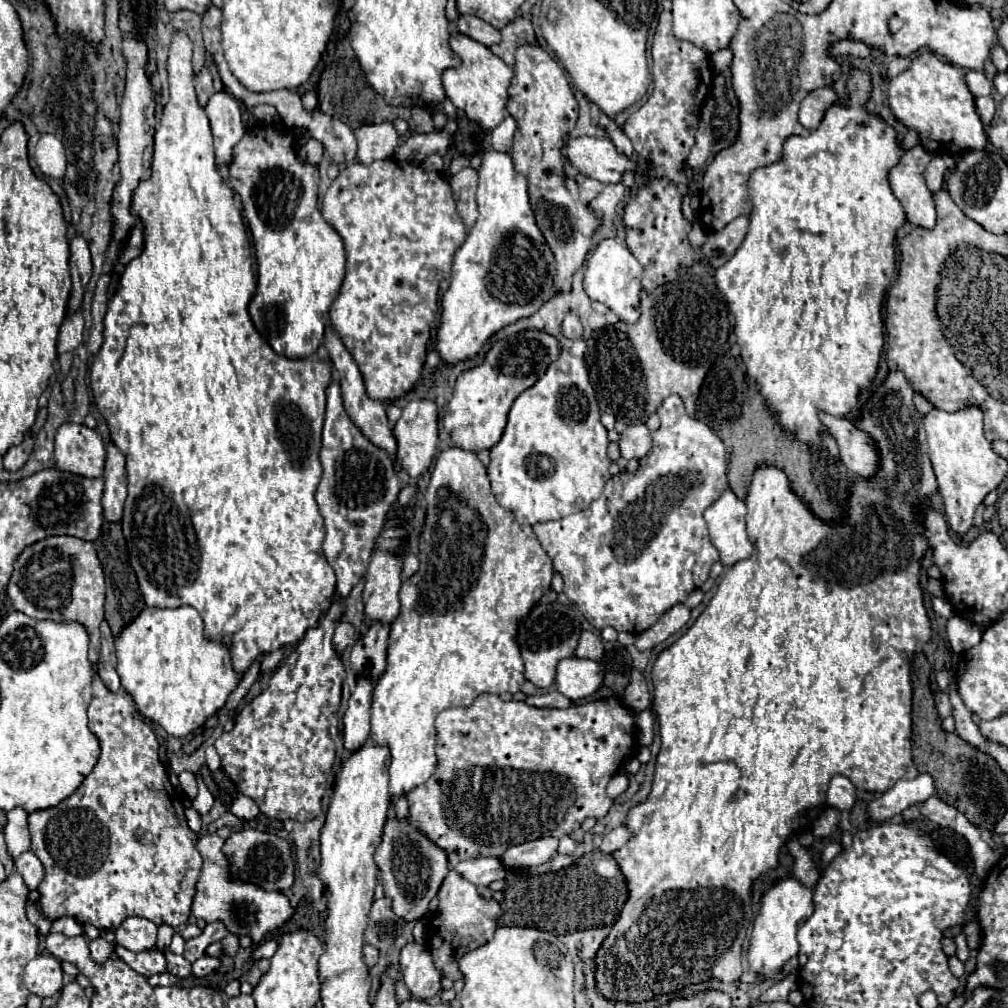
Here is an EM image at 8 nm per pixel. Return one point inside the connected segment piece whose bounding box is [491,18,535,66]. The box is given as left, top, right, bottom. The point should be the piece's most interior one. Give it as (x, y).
(520, 31)

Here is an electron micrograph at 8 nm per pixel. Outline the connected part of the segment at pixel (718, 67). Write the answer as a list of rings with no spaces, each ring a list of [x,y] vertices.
[[[729,48],[715,52],[715,54],[711,56],[711,66],[713,66],[713,72],[715,72],[715,74],[721,74],[721,70],[729,68],[731,58],[733,58],[733,54],[731,54],[731,50],[729,50]]]

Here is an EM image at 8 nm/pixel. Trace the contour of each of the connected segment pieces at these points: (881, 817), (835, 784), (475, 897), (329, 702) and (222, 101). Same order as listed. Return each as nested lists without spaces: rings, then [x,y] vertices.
[[[919,774],[913,780],[899,780],[891,790],[879,794],[867,806],[867,816],[871,822],[887,822],[899,816],[907,806],[921,804],[935,794],[935,786],[929,774]]]
[[[833,776],[827,790],[827,804],[837,810],[851,810],[855,804],[855,786],[845,776]]]
[[[453,868],[445,876],[445,880],[439,888],[437,899],[437,916],[434,916],[430,923],[437,932],[437,936],[427,938],[429,948],[431,948],[429,952],[433,956],[437,970],[455,982],[455,980],[463,978],[463,974],[459,970],[459,958],[463,954],[487,944],[489,940],[493,940],[493,934],[499,928],[499,918],[501,918],[503,910],[495,898],[491,898],[491,900],[481,898],[477,888],[471,882],[467,882],[465,878],[461,878]]]
[[[333,596],[333,606],[321,618],[317,628],[311,628],[291,650],[269,680],[269,688],[255,696],[251,704],[243,706],[235,728],[231,732],[223,732],[215,740],[217,754],[221,758],[221,768],[229,780],[235,782],[241,794],[253,798],[263,814],[275,820],[295,820],[307,822],[321,814],[321,798],[327,788],[327,776],[335,760],[335,739],[339,735],[340,718],[339,706],[341,704],[343,676],[343,662],[333,650],[333,626],[337,626],[339,616],[343,614],[343,604],[339,596]]]
[[[217,92],[209,98],[205,112],[215,140],[215,162],[221,170],[225,170],[233,162],[233,148],[245,134],[241,106],[229,92]]]

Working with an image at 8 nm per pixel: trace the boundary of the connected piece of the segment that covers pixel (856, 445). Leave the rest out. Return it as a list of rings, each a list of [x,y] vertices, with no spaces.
[[[821,412],[819,418],[829,428],[829,434],[835,438],[841,450],[843,464],[855,476],[871,480],[881,466],[881,456],[873,438],[847,418],[835,418],[825,412]]]

